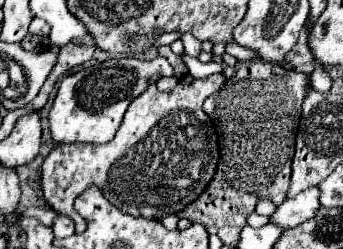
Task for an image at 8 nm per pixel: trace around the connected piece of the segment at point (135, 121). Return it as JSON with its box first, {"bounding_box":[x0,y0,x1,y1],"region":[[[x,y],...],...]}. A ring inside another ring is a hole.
{"bounding_box":[41,75,223,233],"region":[[[185,75],[169,93],[149,85],[149,89],[127,107],[113,141],[105,145],[55,145],[41,167],[46,203],[75,221],[75,233],[85,231],[85,221],[75,211],[73,201],[89,185],[97,185],[115,207],[135,217],[141,217],[139,207],[143,203],[153,203],[153,219],[185,209],[205,191],[215,175],[219,161],[217,133],[203,113],[202,105],[223,83],[223,75],[211,75],[207,79]]]}

